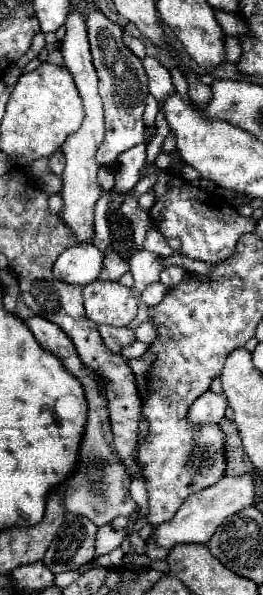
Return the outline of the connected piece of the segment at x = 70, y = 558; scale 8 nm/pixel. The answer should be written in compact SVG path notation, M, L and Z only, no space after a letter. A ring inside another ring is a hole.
M66 514L56 538L46 550L44 564L54 572L74 570L94 558L98 526L88 518L78 518L76 514Z

